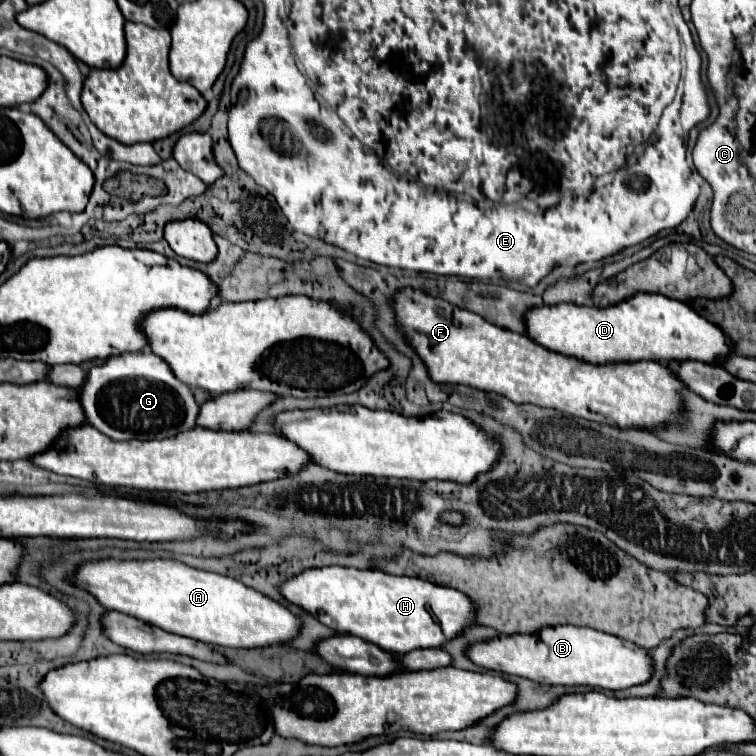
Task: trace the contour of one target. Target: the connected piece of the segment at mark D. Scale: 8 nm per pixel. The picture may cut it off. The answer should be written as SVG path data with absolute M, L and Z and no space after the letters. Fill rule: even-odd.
M637 292L625 302L607 308L577 304L535 306L525 314L525 328L527 336L543 348L595 364L637 360L715 362L717 358L731 354L731 342L727 336L701 318L689 304L649 292Z

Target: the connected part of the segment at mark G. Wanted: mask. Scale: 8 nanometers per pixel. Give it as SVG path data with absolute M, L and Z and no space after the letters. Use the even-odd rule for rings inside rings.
M149 350L137 352L137 354L127 352L127 356L113 356L113 358L107 358L101 366L91 366L83 388L79 388L79 404L83 408L85 420L113 440L131 440L131 438L163 440L195 428L195 418L199 412L199 404L195 402L191 388L181 384L173 376L169 366Z

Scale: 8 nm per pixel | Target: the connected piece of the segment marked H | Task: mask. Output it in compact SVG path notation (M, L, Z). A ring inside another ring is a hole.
M323 566L323 568L307 568L299 576L293 576L279 588L279 592L295 606L301 606L313 618L317 618L327 628L333 628L339 634L353 634L387 652L409 652L415 648L439 648L449 638L461 634L461 630L473 624L473 604L471 600L447 586L431 584L421 578L409 576L393 576L381 570L359 570L347 566Z

